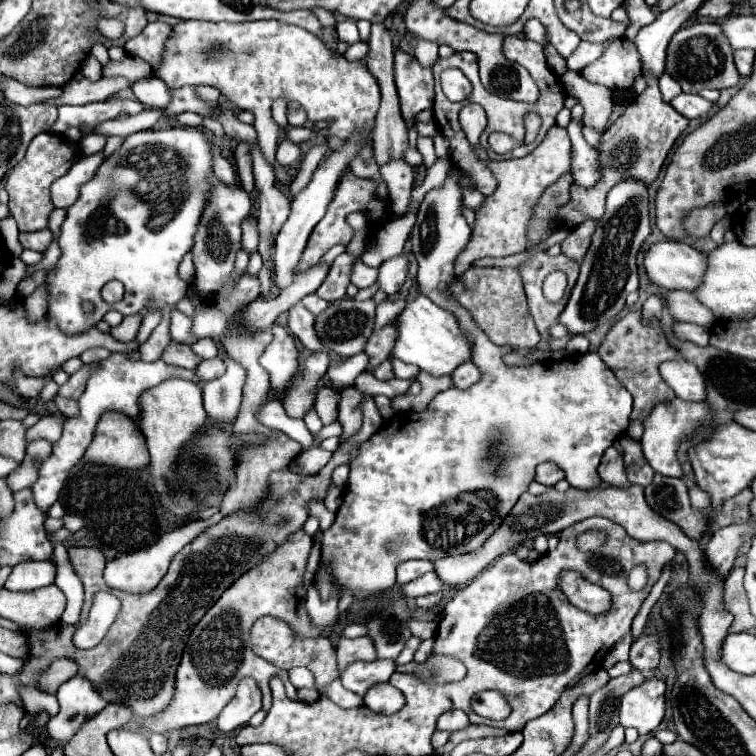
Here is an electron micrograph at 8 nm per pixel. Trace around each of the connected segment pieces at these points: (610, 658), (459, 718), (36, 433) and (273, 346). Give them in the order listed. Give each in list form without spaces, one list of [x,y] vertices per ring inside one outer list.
[[[625,634],[623,640],[619,640],[611,650],[609,654],[605,656],[605,668],[611,668],[615,662],[621,662],[621,660],[627,660],[629,658],[629,648],[633,644],[633,634]]]
[[[449,710],[449,712],[443,712],[443,714],[445,714],[445,718],[439,718],[437,728],[447,728],[449,732],[455,732],[455,730],[461,730],[469,724],[467,714],[463,714],[461,710]]]
[[[43,416],[33,428],[27,430],[27,442],[43,438],[43,440],[49,440],[51,444],[55,444],[61,438],[61,428],[63,428],[63,418]]]
[[[273,324],[271,332],[275,338],[263,352],[259,364],[271,374],[271,388],[277,392],[277,396],[281,396],[281,392],[289,386],[291,378],[297,374],[299,352],[287,328]]]

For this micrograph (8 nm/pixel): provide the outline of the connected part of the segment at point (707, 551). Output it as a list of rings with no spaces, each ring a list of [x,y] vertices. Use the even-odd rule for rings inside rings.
[[[751,522],[739,524],[739,526],[727,526],[727,528],[717,528],[715,534],[709,538],[709,542],[703,548],[703,556],[707,564],[719,572],[719,576],[727,576],[729,570],[733,568],[733,560],[737,556],[737,548],[741,544],[741,536],[745,532],[751,532],[753,526]]]

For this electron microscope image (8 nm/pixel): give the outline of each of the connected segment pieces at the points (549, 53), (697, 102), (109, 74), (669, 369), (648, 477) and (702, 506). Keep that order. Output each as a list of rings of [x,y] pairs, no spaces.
[[[549,44],[549,46],[545,46],[545,56],[547,56],[547,62],[549,62],[551,70],[553,70],[557,76],[563,76],[563,74],[567,72],[565,58],[563,58],[563,56],[559,56],[559,54],[555,52],[555,48],[551,48],[551,44]]]
[[[679,94],[679,96],[675,96],[669,104],[671,104],[679,114],[683,114],[685,118],[699,118],[699,116],[707,114],[709,108],[711,108],[711,102],[703,100],[703,98],[697,96],[697,94]]]
[[[125,56],[125,60],[121,62],[111,62],[107,68],[103,68],[103,78],[115,78],[115,76],[123,76],[131,82],[147,78],[151,74],[151,66],[143,60],[139,60],[137,56]]]
[[[683,358],[663,362],[659,366],[659,374],[667,382],[667,386],[675,392],[677,398],[689,400],[689,402],[705,400],[703,376],[691,362],[683,360]]]
[[[623,434],[619,438],[619,444],[623,450],[623,458],[625,458],[625,472],[631,484],[639,484],[639,486],[649,486],[655,472],[651,470],[651,466],[647,464],[641,444],[633,438],[629,438],[627,434]]]
[[[699,486],[691,488],[691,490],[689,490],[689,496],[691,496],[691,506],[693,506],[695,510],[705,512],[705,510],[709,508],[709,496],[707,496],[703,490],[699,490]]]

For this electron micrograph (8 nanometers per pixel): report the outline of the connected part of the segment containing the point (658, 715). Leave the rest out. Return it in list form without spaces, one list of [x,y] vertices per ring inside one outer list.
[[[645,678],[643,684],[631,688],[629,692],[621,696],[621,726],[633,726],[639,730],[639,736],[645,736],[653,732],[665,714],[665,682],[661,678]]]

